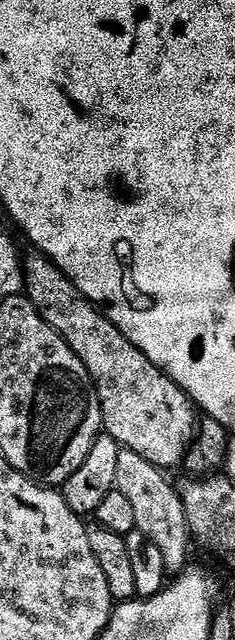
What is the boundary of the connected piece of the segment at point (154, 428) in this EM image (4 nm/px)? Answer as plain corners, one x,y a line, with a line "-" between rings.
25,254
21,270
25,273
24,297
59,332
71,352
87,368
101,405
101,425
122,450
135,452
162,468
180,467
193,444
199,421
195,403
180,390
111,320
106,318
71,284
71,280
46,254

